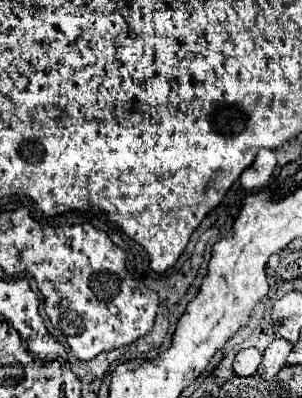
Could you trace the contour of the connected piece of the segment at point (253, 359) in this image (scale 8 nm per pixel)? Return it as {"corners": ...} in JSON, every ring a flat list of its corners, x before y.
{"corners":[[249,347,249,349,241,349,237,355,235,355,235,361,233,361,233,369,237,375,241,377,251,377,257,367,261,363,261,351]]}

